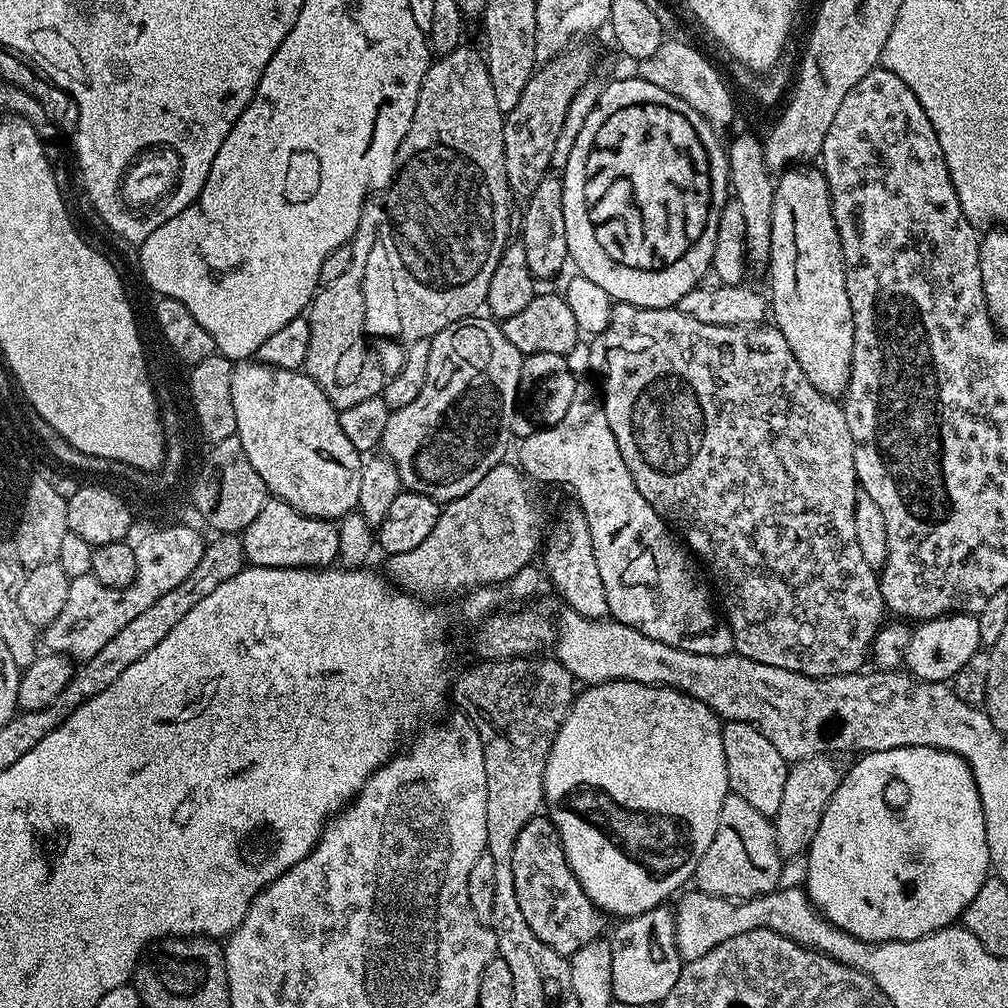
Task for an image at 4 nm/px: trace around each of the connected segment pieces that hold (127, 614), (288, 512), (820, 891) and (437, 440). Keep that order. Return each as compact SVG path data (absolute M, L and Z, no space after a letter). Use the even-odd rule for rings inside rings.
M88 573L73 577L69 581L66 594L66 606L62 614L48 624L42 632L42 644L49 653L65 654L73 661L83 662L90 659L114 634L118 634L136 615L132 613L132 604L124 604L120 596L110 594L110 588L101 583L96 576Z
M269 498L254 522L242 531L244 558L258 568L326 568L337 563L339 527L294 510L284 500Z
M926 746L869 752L857 760L860 761L857 764L855 761L849 767L846 778L842 778L842 786L834 790L834 798L830 798L830 806L826 806L826 814L822 814L822 826L818 826L818 834L814 834L814 842L808 847L808 873L804 876L805 882L803 881L808 899L816 907L817 912L826 917L831 924L838 926L846 934L871 944L885 944L891 940L917 940L929 936L939 928L955 925L961 919L966 906L974 902L974 894L978 894L978 890L990 876L984 811L968 763L952 752Z
M480 319L446 326L432 337L426 386L422 386L410 406L402 406L389 415L380 439L383 455L398 470L401 485L409 492L426 494L437 502L449 502L469 493L490 470L502 463L507 457L504 455L508 452L508 443L514 440L512 422L518 415L524 356L510 343L510 338L506 338L503 327L495 319Z

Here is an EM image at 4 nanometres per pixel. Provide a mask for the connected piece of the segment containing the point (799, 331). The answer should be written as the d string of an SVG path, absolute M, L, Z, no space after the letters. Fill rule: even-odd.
M792 166L775 181L776 193L772 207L772 255L768 258L766 271L772 279L770 291L770 312L775 327L786 338L798 366L806 373L806 378L824 396L840 398L848 391L852 378L854 358L854 318L850 310L850 294L846 286L846 270L842 242L838 226L832 213L832 195L828 182L819 167Z

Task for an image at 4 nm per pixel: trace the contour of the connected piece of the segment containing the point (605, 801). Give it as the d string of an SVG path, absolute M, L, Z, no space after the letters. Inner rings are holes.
M605 680L603 684L585 687L583 691L581 696L579 693L573 699L572 707L568 709L566 718L550 746L550 754L544 767L543 807L548 819L558 830L574 878L578 878L582 890L586 890L592 903L609 917L637 916L651 908L661 907L667 901L664 900L667 896L675 897L685 887L683 884L687 880L689 883L695 877L698 862L702 862L702 854L706 854L710 842L714 842L714 830L718 830L718 814L722 814L722 802L730 794L726 754L722 750L722 721L707 704L698 702L698 698L690 698L676 688L662 688L658 684Z

